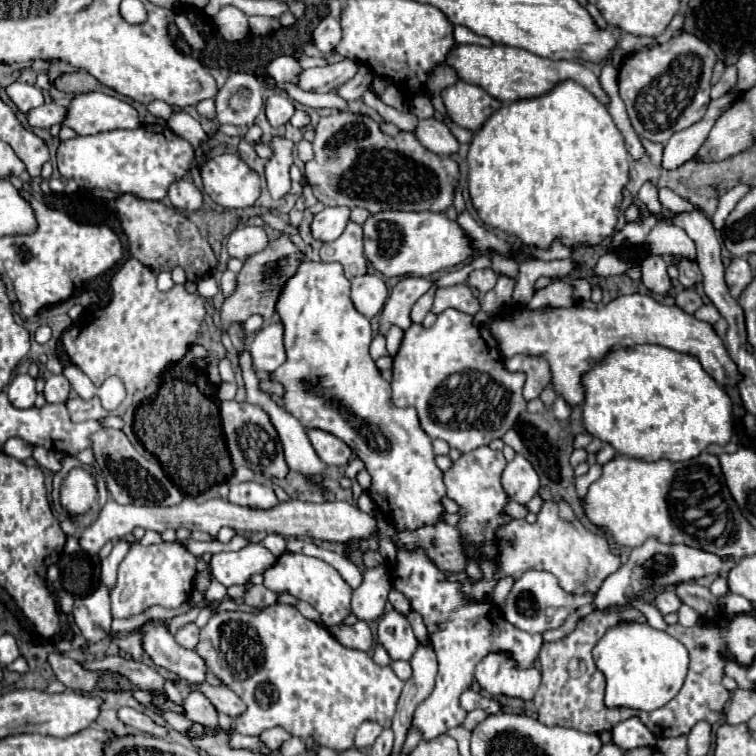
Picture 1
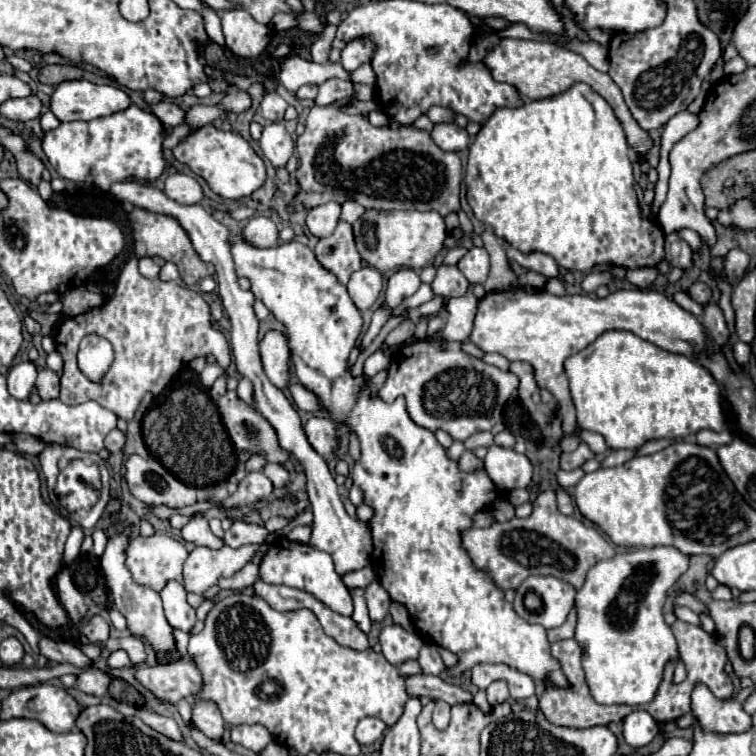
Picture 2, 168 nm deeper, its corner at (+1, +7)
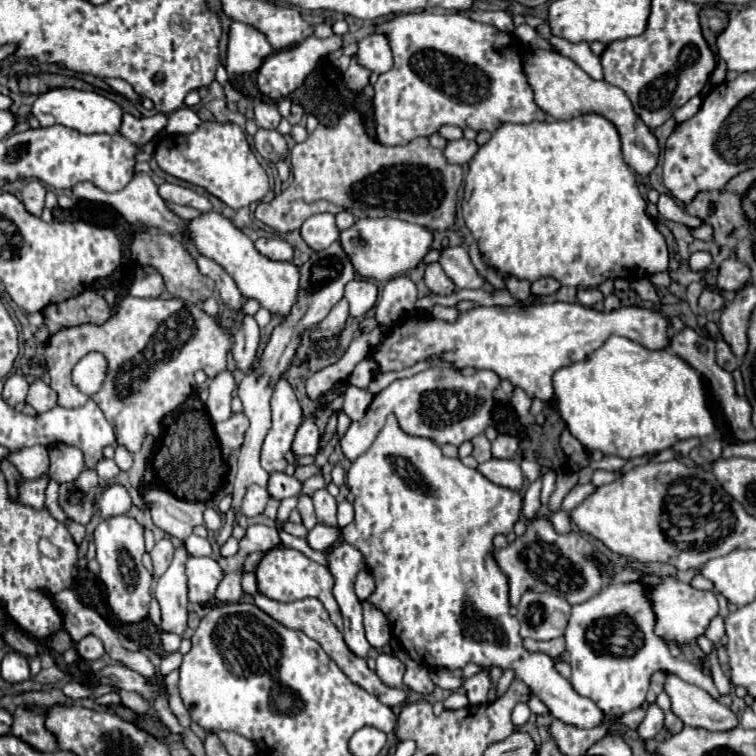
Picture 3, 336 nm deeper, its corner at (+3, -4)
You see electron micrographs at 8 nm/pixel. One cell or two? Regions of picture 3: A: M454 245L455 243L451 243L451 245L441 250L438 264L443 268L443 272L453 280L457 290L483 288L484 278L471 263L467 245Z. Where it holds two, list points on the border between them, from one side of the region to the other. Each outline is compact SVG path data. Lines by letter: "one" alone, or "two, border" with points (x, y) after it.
A: one

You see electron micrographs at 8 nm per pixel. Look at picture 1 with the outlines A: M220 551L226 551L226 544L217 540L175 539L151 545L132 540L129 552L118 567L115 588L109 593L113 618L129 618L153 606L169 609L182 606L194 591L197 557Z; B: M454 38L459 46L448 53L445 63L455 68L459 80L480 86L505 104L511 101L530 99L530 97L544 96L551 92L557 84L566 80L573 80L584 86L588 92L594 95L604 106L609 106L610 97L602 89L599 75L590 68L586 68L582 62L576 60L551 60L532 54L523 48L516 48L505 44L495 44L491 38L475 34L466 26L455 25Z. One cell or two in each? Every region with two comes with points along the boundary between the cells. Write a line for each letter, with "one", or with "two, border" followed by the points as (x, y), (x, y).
A: two, border (172, 542), (181, 544), (197, 556)
B: two, border (495, 44), (489, 46), (478, 44), (459, 45)

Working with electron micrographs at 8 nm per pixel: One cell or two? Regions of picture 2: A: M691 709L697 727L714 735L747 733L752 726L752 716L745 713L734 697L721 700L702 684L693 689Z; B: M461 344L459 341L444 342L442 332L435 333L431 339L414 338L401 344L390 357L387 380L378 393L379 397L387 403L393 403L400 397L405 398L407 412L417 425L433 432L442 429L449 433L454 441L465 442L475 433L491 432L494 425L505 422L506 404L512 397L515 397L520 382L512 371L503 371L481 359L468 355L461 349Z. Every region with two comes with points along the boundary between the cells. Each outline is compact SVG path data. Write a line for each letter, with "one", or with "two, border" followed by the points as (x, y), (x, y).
A: one
B: one

